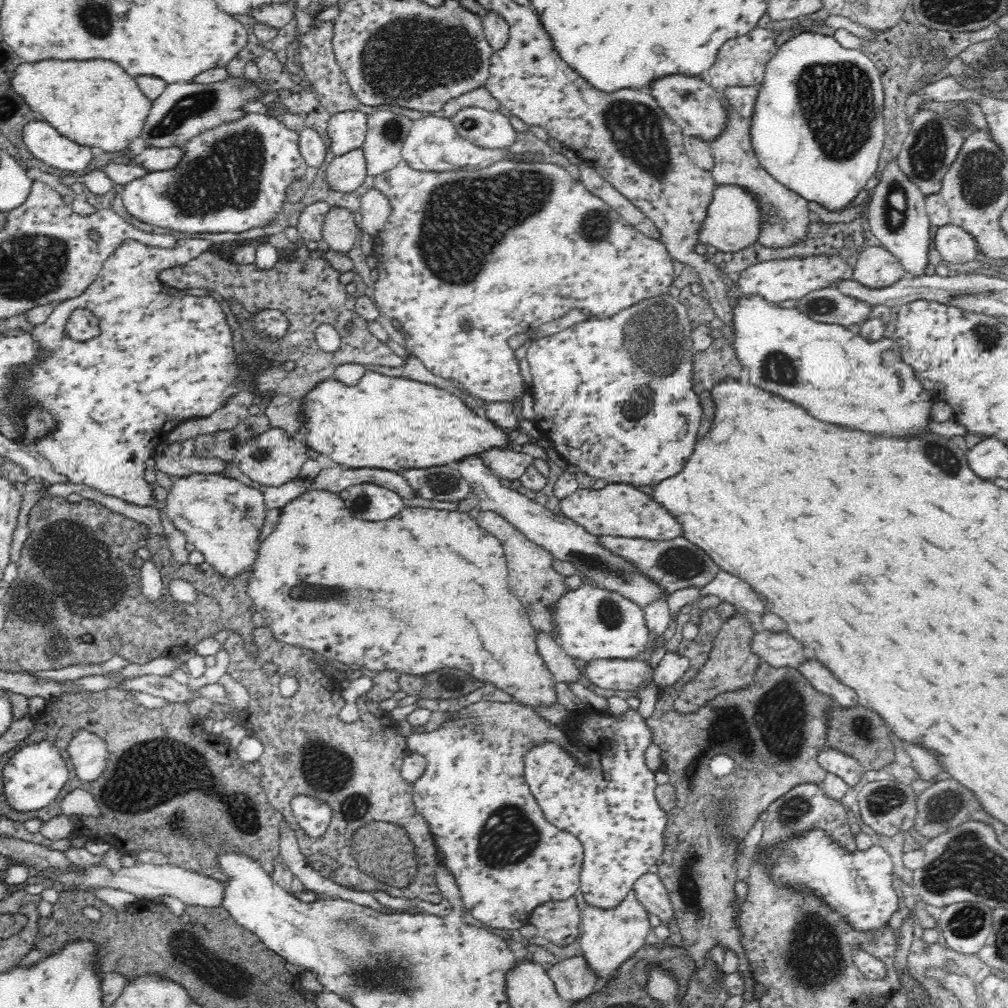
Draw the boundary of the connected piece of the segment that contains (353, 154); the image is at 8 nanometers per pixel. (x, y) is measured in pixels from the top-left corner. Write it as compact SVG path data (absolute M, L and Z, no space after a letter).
M363 147L336 156L326 170L326 179L330 186L346 195L362 186L368 177L368 161Z

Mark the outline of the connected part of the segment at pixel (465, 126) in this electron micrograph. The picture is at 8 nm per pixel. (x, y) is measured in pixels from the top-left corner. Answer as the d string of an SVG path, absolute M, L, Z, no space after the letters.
M467 106L458 109L453 115L448 113L457 133L471 143L481 147L510 147L516 131L509 118L499 110L491 111Z

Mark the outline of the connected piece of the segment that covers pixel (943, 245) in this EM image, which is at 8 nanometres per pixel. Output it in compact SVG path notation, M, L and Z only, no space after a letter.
M954 224L935 230L934 240L935 249L940 252L943 260L952 264L970 264L983 253L978 239L970 231Z

